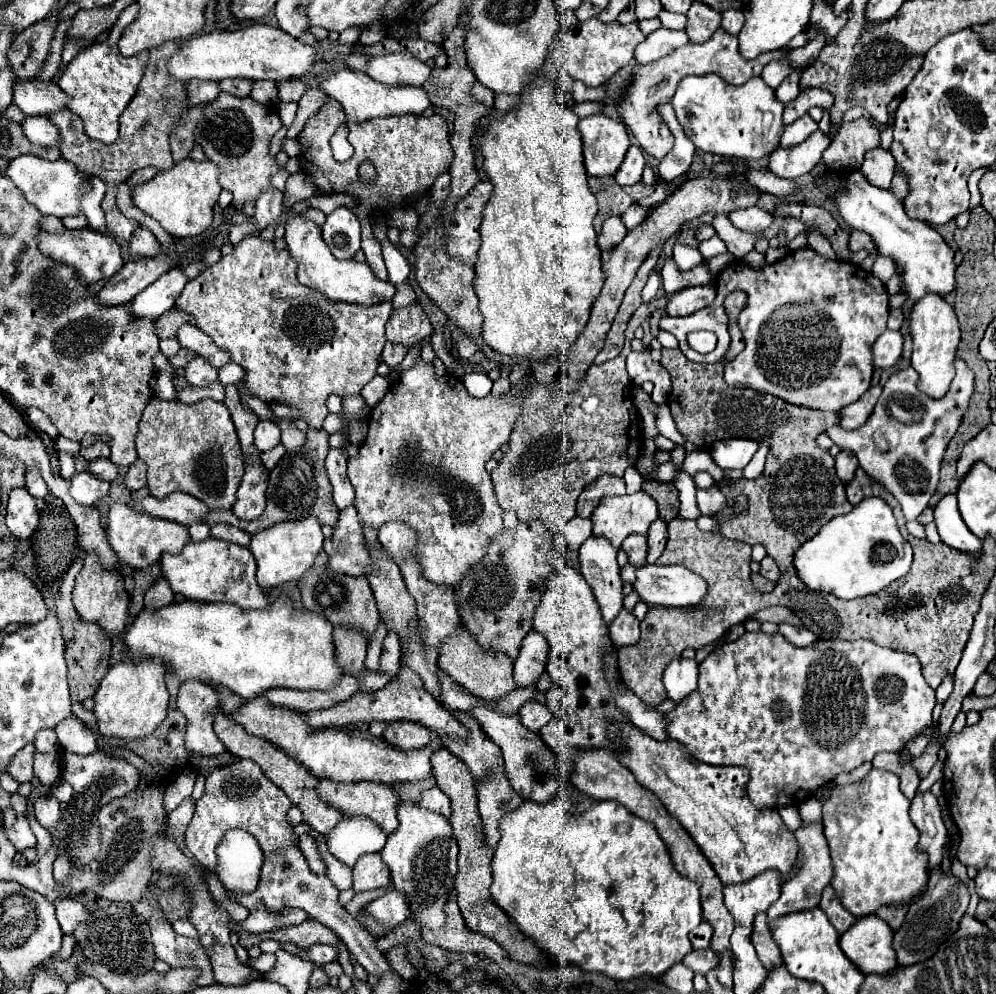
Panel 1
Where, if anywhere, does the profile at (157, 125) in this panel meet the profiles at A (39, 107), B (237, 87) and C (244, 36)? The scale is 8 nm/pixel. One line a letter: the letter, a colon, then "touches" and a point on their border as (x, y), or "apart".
A: touches (56, 110)
B: apart
C: touches (166, 67)

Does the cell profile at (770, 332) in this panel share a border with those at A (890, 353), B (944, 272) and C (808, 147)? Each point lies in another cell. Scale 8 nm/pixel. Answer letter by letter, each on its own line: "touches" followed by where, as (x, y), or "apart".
A: touches (870, 348)
B: touches (885, 289)
C: apart

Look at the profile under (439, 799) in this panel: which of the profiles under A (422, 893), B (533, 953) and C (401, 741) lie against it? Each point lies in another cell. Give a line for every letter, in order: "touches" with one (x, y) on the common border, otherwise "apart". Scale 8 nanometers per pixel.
A: touches (433, 811)
B: touches (448, 797)
C: apart

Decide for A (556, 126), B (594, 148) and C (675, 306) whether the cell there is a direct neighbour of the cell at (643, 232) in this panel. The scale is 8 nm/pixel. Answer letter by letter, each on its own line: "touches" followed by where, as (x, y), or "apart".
A: touches (591, 305)
B: apart
C: apart

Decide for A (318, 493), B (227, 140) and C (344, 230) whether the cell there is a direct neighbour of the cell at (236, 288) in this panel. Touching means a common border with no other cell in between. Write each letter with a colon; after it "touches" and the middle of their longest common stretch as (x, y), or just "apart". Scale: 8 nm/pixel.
A: touches (315, 429)
B: apart
C: apart

